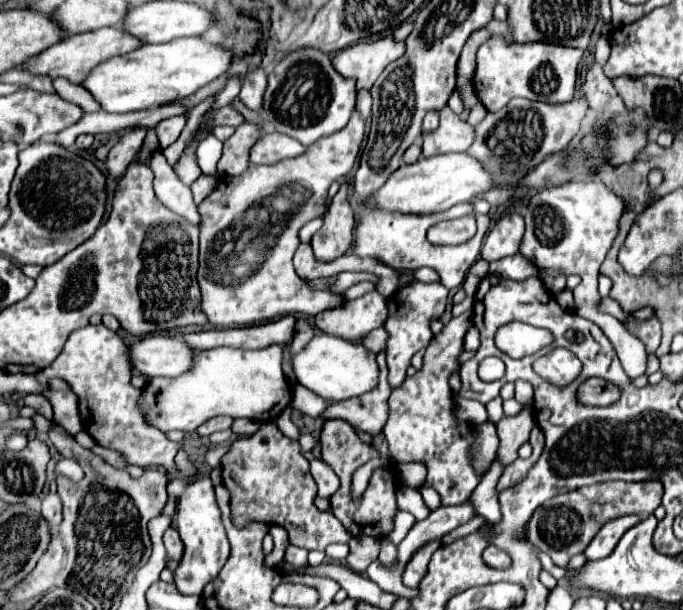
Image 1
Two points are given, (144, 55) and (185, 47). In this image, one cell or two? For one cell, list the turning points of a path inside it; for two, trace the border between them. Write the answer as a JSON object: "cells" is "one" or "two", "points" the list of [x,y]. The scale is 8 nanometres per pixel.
{"cells":"one","points":[[164,50]]}

